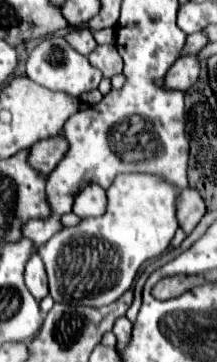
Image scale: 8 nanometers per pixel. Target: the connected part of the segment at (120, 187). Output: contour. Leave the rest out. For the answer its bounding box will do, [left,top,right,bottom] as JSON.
[37,173,179,307]

